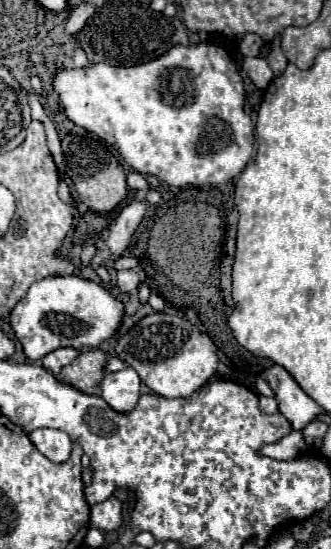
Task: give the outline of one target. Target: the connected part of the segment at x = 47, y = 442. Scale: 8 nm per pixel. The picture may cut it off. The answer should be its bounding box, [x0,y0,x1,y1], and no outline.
[29,429,73,463]

